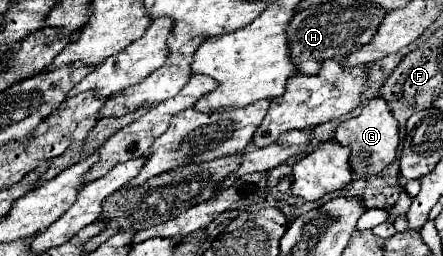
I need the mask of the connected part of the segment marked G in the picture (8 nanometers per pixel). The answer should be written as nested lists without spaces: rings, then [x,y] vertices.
[[[373,98],[361,110],[359,116],[353,116],[347,122],[341,122],[337,126],[335,140],[339,144],[351,148],[349,164],[351,164],[351,170],[357,174],[357,178],[377,176],[395,160],[397,146],[399,146],[399,124],[393,118],[393,114],[389,112],[385,100],[383,98]]]

